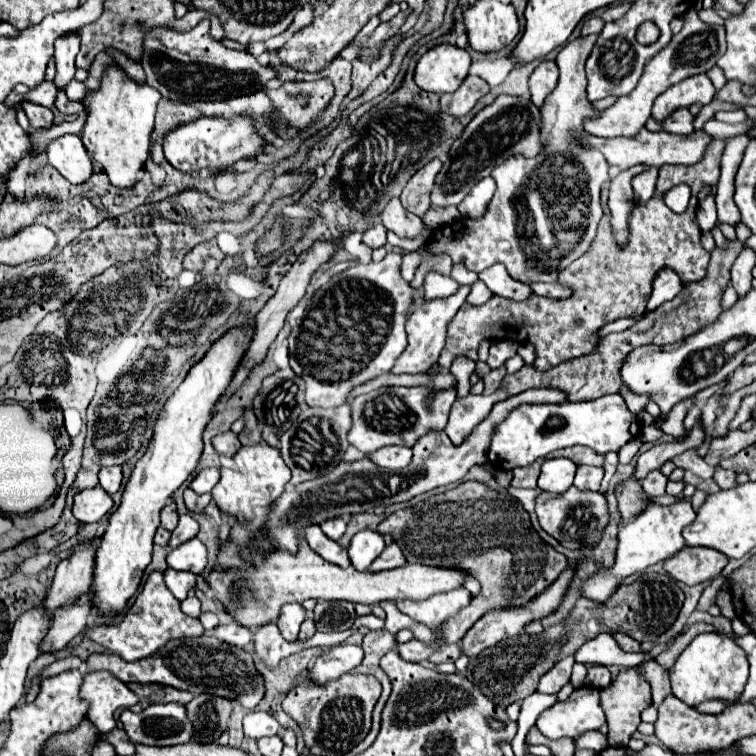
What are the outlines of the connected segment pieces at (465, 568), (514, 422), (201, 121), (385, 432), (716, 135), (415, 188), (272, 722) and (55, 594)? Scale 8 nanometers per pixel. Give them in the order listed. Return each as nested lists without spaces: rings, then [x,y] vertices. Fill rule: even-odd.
[[[470,480],[410,508],[396,510],[386,516],[376,530],[380,534],[392,534],[408,562],[456,568],[480,582],[480,594],[476,594],[464,610],[442,624],[444,642],[454,644],[460,642],[466,630],[484,614],[500,608],[526,606],[544,592],[562,570],[566,570],[568,562],[564,554],[544,546],[540,536],[530,528],[528,512],[518,500],[496,492],[478,480]]]
[[[602,396],[592,402],[562,404],[522,404],[498,424],[492,432],[488,460],[498,470],[514,470],[530,466],[540,456],[568,446],[588,446],[600,454],[618,452],[628,440],[640,434],[638,416],[632,414],[622,396]]]
[[[240,114],[232,120],[226,120],[222,116],[202,116],[194,122],[180,124],[174,130],[164,134],[162,148],[166,160],[182,172],[200,172],[204,168],[210,168],[214,172],[226,172],[232,170],[236,162],[240,160],[254,160],[262,154],[266,146],[264,134],[260,134],[254,126],[254,118]]]
[[[430,386],[416,388],[378,388],[374,392],[362,394],[350,402],[352,406],[352,430],[348,440],[364,454],[372,454],[384,446],[408,446],[412,448],[418,438],[430,430],[444,430],[448,422],[450,408],[456,400],[456,390],[436,390]]]
[[[714,118],[710,119],[708,122],[706,122],[703,126],[703,130],[712,136],[712,140],[714,139],[721,139],[725,140],[730,137],[734,137],[737,135],[740,135],[740,125],[753,125],[752,124],[727,124],[720,122]]]
[[[440,160],[430,162],[422,170],[418,170],[412,176],[412,180],[406,184],[400,200],[402,200],[402,204],[404,204],[404,208],[408,212],[418,214],[418,216],[424,216],[428,212],[428,208],[430,208],[430,192],[434,188],[434,178],[440,172],[440,168],[442,168]]]
[[[254,710],[254,712],[246,714],[246,718],[244,718],[244,734],[248,738],[258,740],[258,738],[264,738],[264,736],[276,736],[278,730],[280,730],[278,720],[268,712]]]
[[[94,540],[86,542],[82,550],[74,550],[74,554],[62,560],[56,568],[52,586],[46,594],[44,608],[48,618],[54,618],[54,612],[66,604],[74,604],[80,596],[88,594],[92,584],[94,570]]]

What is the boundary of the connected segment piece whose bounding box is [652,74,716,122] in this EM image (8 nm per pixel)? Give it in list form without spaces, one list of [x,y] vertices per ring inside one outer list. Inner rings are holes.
[[[706,74],[692,76],[684,82],[678,82],[676,86],[670,86],[664,94],[660,94],[660,98],[656,98],[654,102],[652,116],[656,122],[664,122],[678,108],[690,108],[692,104],[710,104],[714,94],[716,88],[712,86]]]

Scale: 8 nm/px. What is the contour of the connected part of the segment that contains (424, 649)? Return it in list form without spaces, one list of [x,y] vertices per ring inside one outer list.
[[[410,640],[408,644],[398,644],[398,648],[400,648],[400,656],[404,660],[408,660],[408,662],[424,662],[424,660],[428,660],[428,656],[432,652],[436,652],[438,646],[426,646],[426,644],[418,642],[418,640]]]

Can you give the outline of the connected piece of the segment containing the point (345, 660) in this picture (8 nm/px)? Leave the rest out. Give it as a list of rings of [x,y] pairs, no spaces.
[[[340,644],[332,650],[320,654],[314,662],[314,666],[308,666],[308,678],[318,684],[326,686],[328,682],[340,678],[342,674],[348,674],[360,664],[360,658],[364,656],[362,650],[358,650],[354,644]]]

